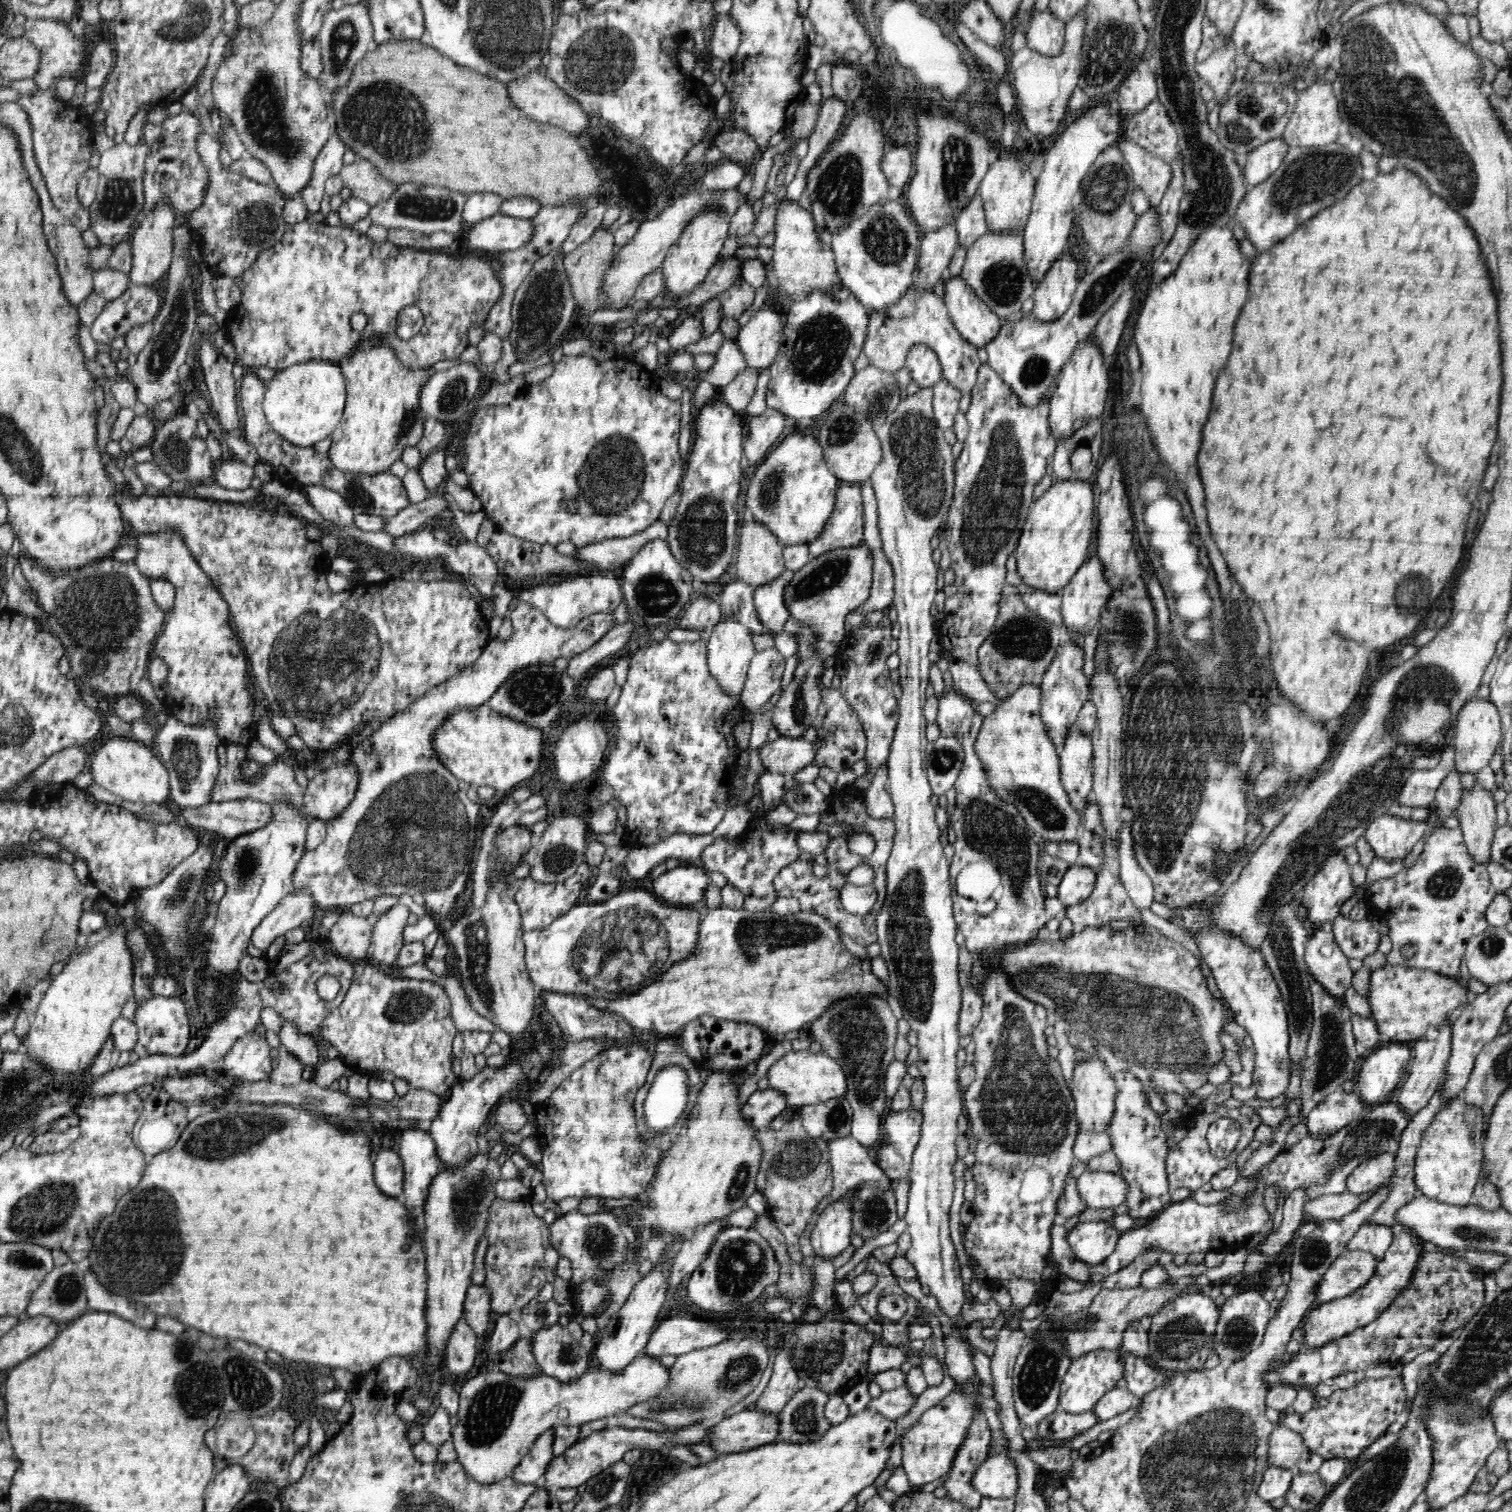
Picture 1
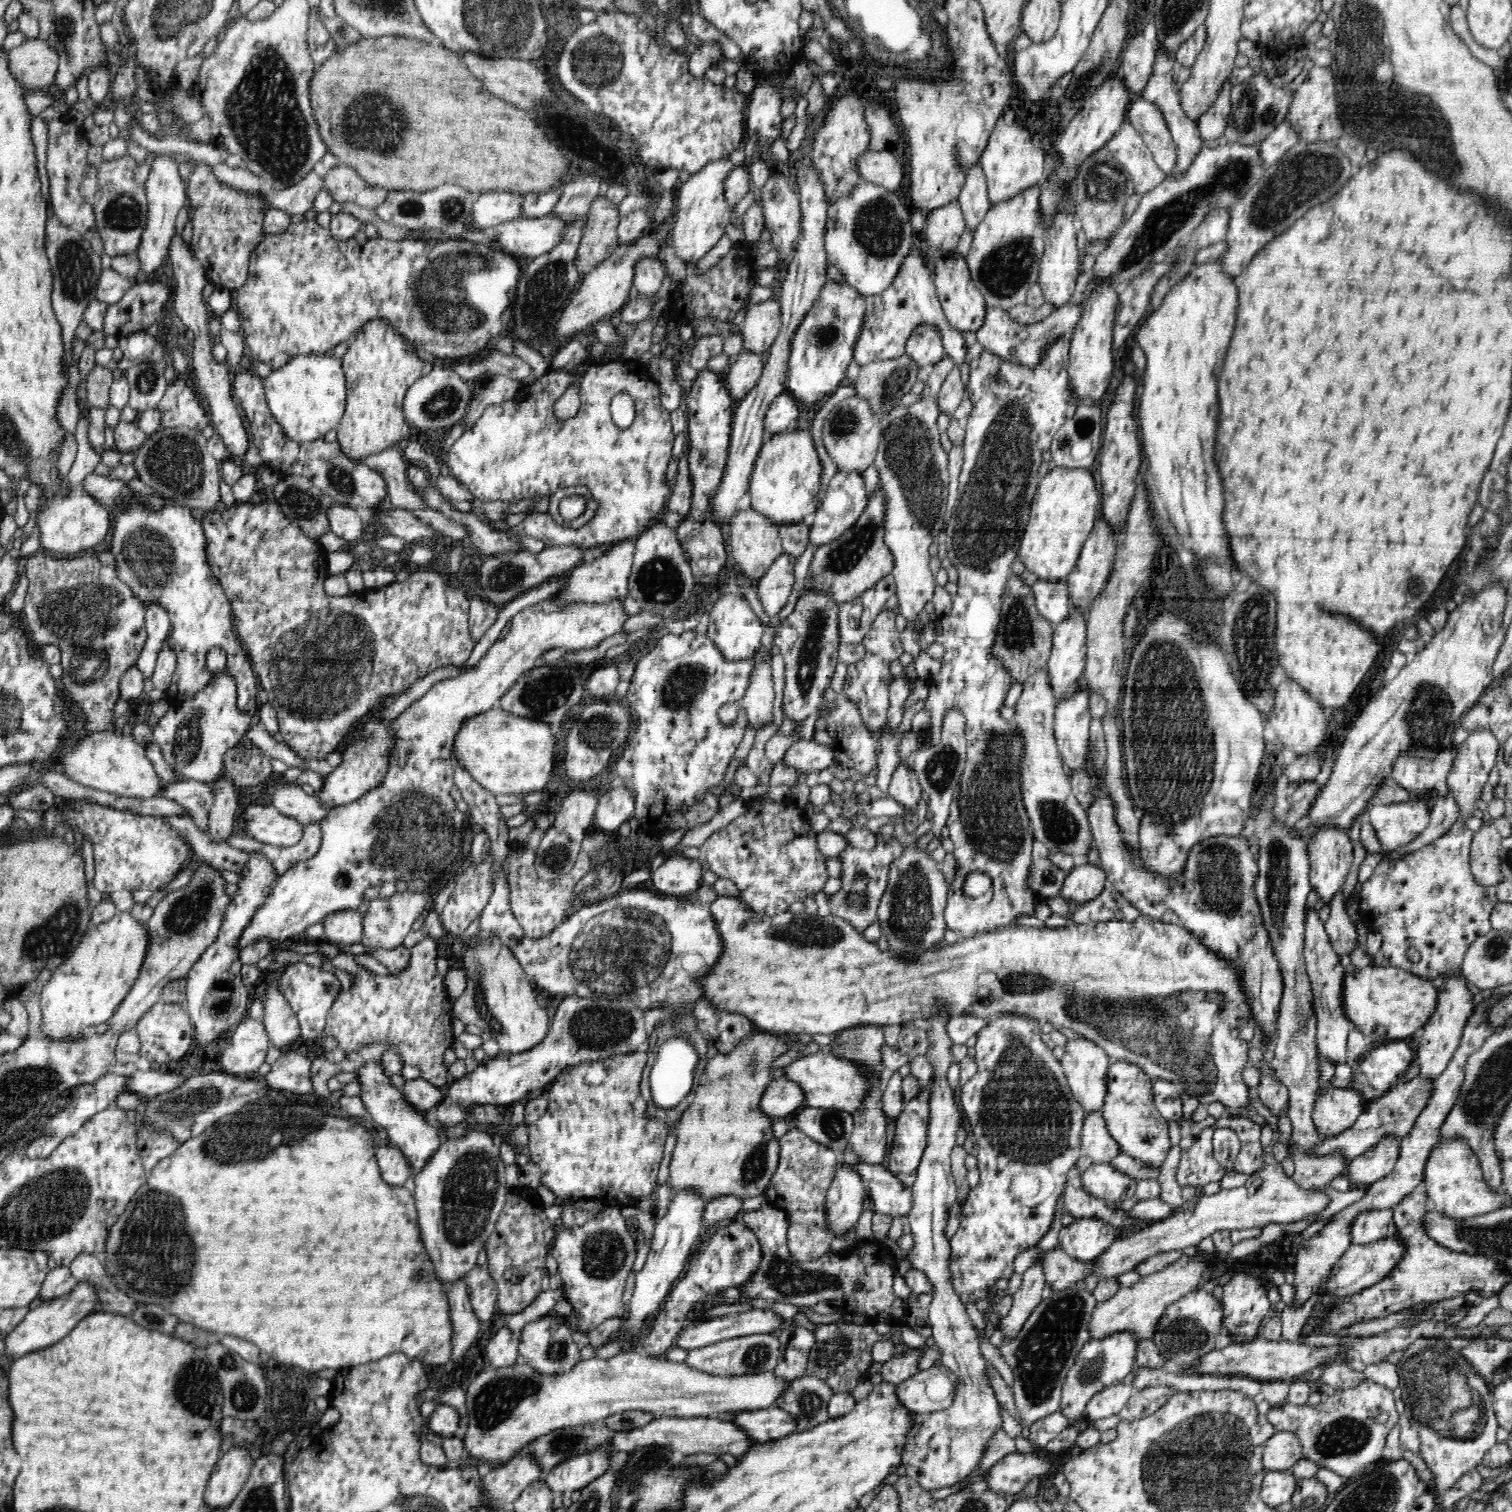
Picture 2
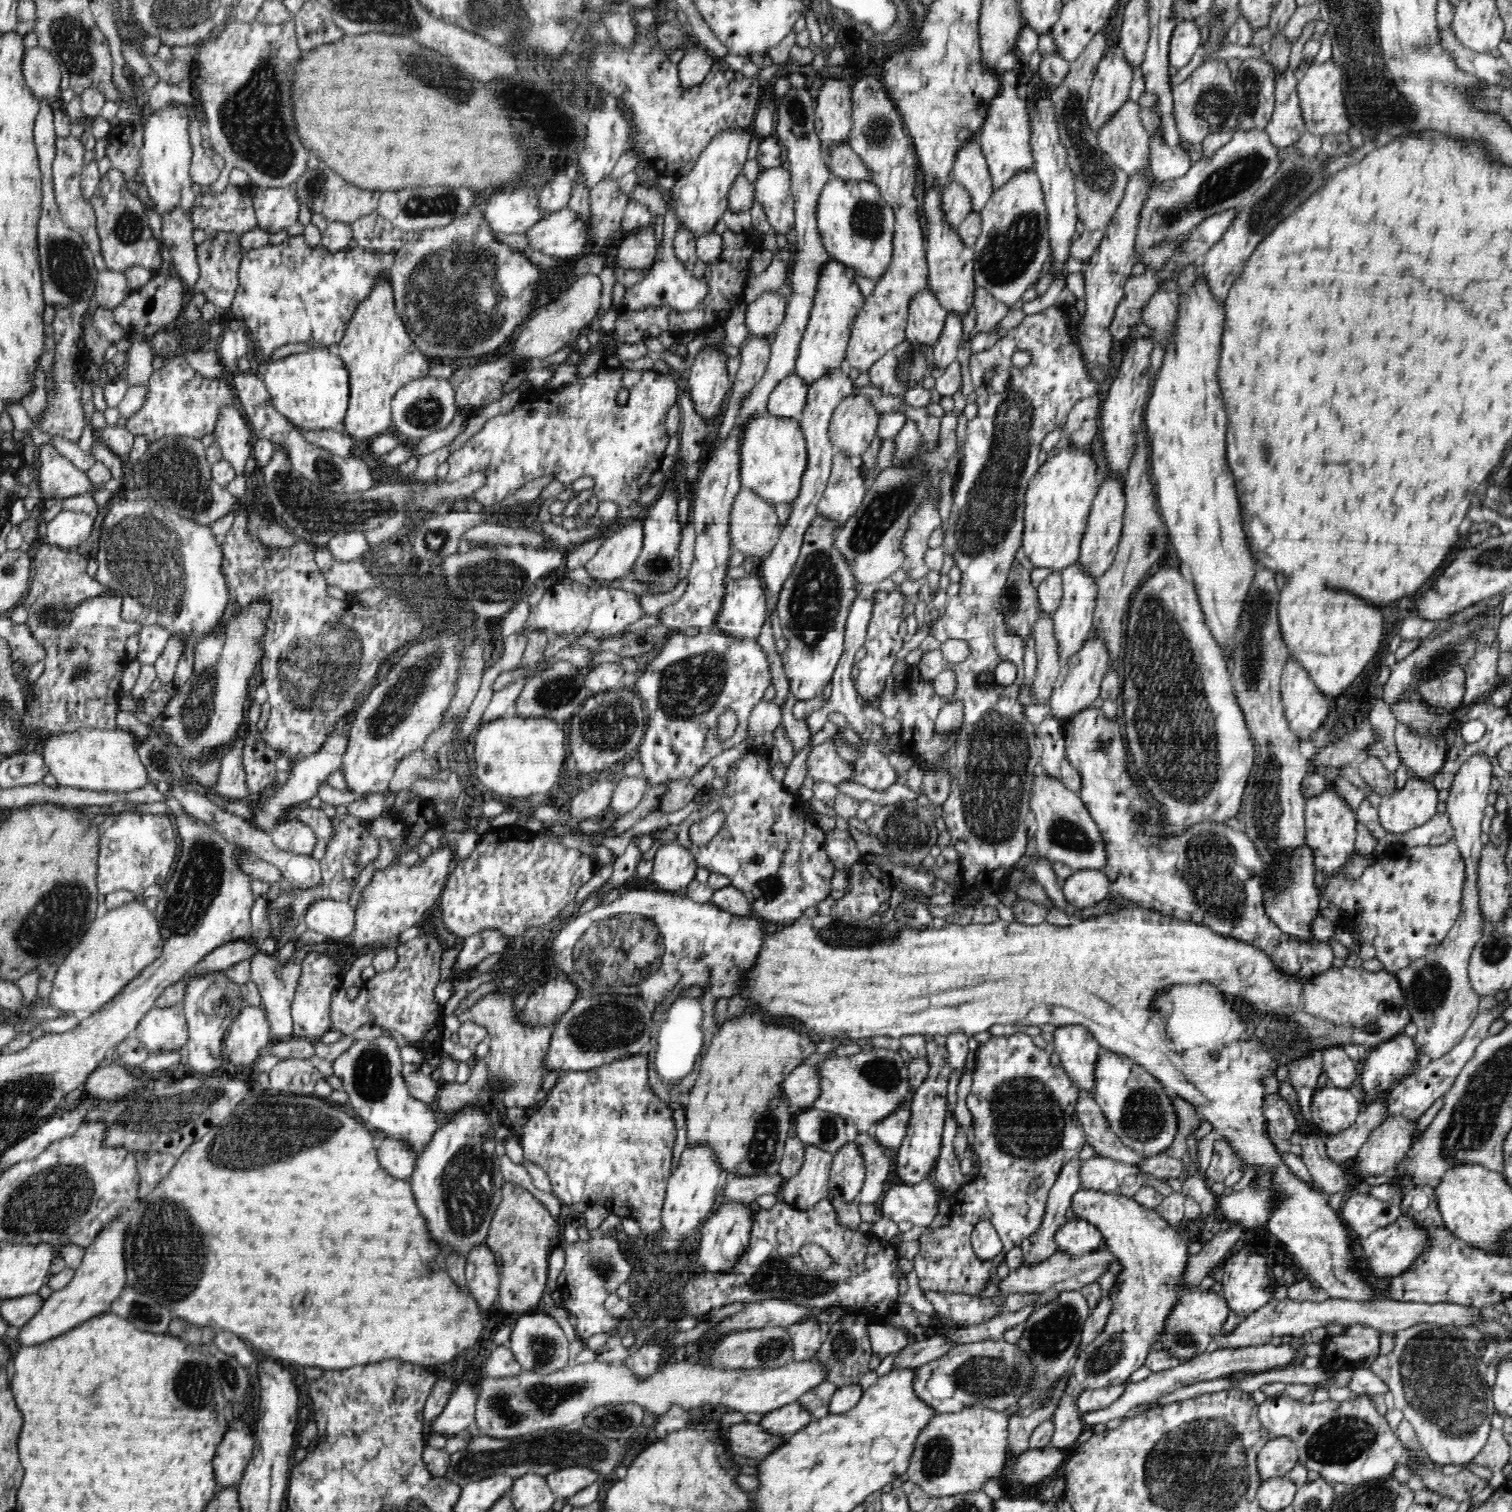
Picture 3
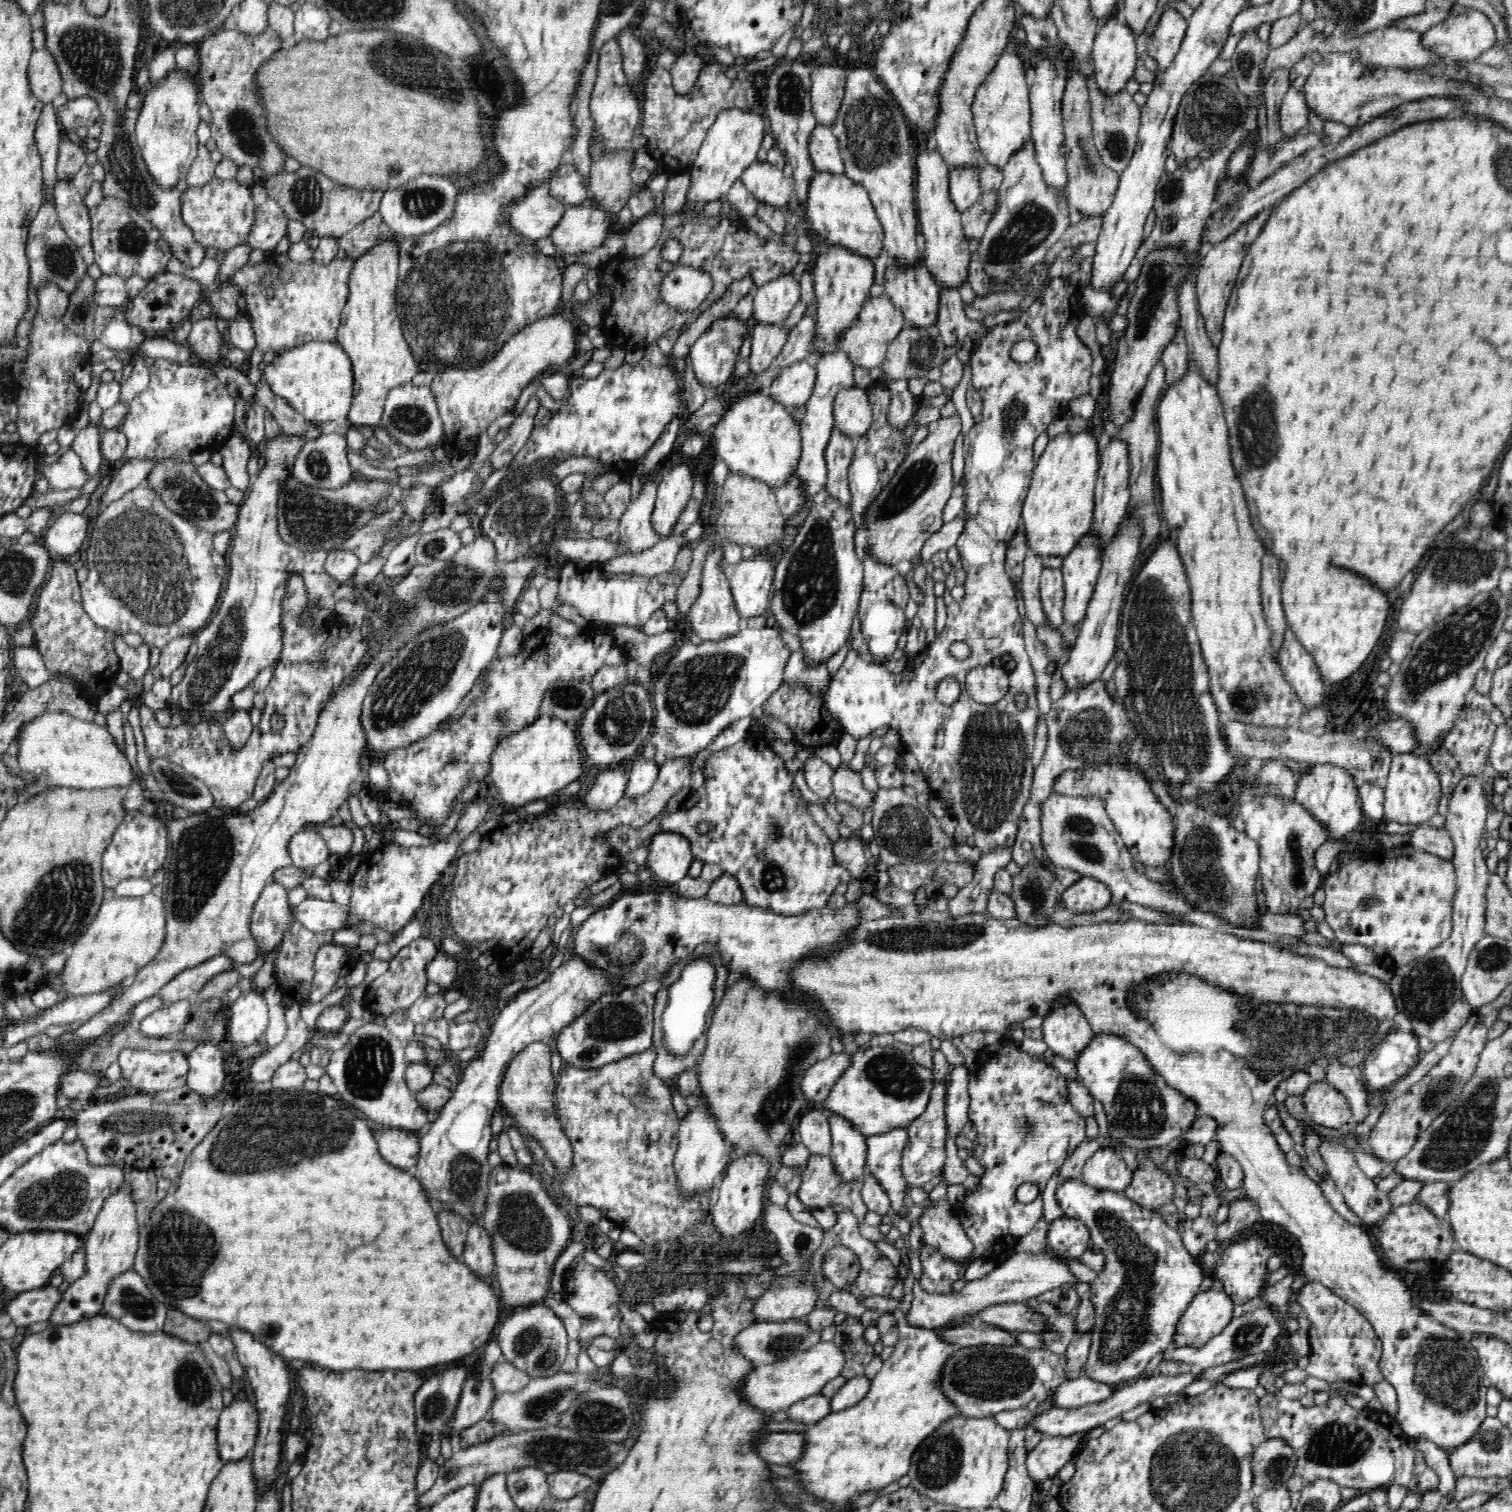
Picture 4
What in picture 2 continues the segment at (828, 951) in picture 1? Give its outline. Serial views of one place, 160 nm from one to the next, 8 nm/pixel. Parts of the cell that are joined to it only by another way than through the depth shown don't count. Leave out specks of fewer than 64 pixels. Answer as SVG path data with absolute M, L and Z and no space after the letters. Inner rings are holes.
M719 896L707 905L707 908L712 912L716 932L720 933L720 940L724 941L725 950L721 952L721 958L712 964L708 972L696 980L696 984L700 985L700 989L706 990L706 1000L710 1001L716 1009L726 1010L733 1014L744 1014L753 1023L755 1029L762 1028L763 1032L796 1037L799 1034L834 1035L840 1030L862 1026L900 1025L903 1027L907 1022L932 1019L938 1003L946 1004L948 1020L960 1014L971 1014L982 1019L988 1019L988 1016L996 1016L996 1014L1031 1014L1034 1019L1044 1018L1046 1022L1054 1025L1054 1028L1068 1028L1094 1042L1106 1051L1110 1062L1131 1062L1138 1065L1152 1080L1164 1079L1179 1084L1188 1096L1197 1097L1202 1105L1221 1102L1219 1104L1224 1105L1225 1111L1229 1112L1230 1116L1245 1116L1246 1108L1249 1108L1249 1087L1242 1079L1242 1070L1250 1065L1248 1062L1250 1048L1265 1050L1261 1030L1258 1029L1257 1022L1254 1022L1252 1009L1249 1008L1248 1001L1244 998L1244 991L1240 988L1240 976L1237 970L1234 970L1233 962L1221 961L1217 954L1213 954L1213 950L1209 950L1208 946L1202 946L1188 930L1180 926L1166 924L1147 915L1139 915L1135 922L1114 920L1080 925L1069 923L1064 928L1056 929L1047 928L1040 923L1024 927L1008 926L974 938L964 938L950 944L946 942L938 950L920 954L918 958L912 960L904 960L905 958L898 958L897 954L893 954L891 950L880 950L873 932L862 934L856 930L856 927L838 916L816 917L808 915L803 909L798 912L789 911L778 916L762 915L753 912L750 905L745 904L740 897L736 896Z

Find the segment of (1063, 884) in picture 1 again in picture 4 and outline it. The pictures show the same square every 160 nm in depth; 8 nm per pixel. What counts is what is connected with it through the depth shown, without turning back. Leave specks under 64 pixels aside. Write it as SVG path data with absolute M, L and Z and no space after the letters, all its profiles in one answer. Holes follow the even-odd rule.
M1081 876L1068 889L1062 889L1062 901L1068 910L1077 914L1094 913L1112 903L1111 891L1095 878Z

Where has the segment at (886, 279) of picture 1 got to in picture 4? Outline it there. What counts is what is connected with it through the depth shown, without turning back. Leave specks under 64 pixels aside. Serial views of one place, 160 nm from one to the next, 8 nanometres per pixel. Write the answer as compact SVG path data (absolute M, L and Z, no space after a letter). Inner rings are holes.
M816 171L811 178L806 214L816 230L818 241L828 245L840 245L862 257L876 258L883 248L884 231L879 216L871 203L867 190L845 174L832 174Z

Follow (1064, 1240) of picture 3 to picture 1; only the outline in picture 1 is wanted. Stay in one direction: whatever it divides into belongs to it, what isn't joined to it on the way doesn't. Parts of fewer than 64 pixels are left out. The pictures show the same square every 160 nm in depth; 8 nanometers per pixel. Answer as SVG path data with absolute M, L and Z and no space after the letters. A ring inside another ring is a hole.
M1079 1222L1067 1234L1067 1240L1080 1262L1094 1266L1114 1252L1122 1233L1112 1222Z

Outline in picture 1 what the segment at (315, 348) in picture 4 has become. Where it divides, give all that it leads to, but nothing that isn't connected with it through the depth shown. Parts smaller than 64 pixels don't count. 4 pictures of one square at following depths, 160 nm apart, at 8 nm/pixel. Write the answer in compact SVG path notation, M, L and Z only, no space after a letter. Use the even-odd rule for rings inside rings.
M322 360L306 361L277 371L265 385L265 418L280 437L294 446L314 447L340 424L345 408L346 385L338 364Z

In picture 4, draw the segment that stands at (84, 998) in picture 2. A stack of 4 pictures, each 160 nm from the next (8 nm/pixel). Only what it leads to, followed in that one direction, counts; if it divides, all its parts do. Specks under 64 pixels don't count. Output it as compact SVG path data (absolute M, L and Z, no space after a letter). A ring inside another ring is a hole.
M150 893L146 896L114 895L113 898L103 900L96 918L68 950L68 959L60 972L60 980L64 987L64 993L60 995L61 999L104 993L108 989L115 989L122 982L132 980L140 970L156 958L156 954L159 954L160 948L164 945L165 934L165 906L162 897Z

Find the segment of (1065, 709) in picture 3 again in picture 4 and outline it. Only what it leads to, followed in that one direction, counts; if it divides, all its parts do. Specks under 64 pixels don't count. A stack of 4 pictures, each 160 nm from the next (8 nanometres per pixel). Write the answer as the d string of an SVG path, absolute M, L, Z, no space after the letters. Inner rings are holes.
M1127 512L1119 524L1119 532L1101 552L1101 568L1096 581L1091 601L1087 606L1087 613L1079 624L1078 635L1071 646L1066 664L1062 668L1062 679L1066 682L1068 691L1082 689L1100 679L1112 656L1120 656L1118 643L1121 608L1125 601L1124 595L1127 585L1132 578L1132 569L1136 564L1136 556L1140 553L1141 535L1140 521L1132 513Z

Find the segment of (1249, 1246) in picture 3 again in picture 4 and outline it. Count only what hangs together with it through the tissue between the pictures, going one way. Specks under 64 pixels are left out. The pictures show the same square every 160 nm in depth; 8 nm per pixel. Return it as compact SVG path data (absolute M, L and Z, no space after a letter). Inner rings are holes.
M1256 1221L1248 1228L1244 1228L1241 1232L1236 1232L1232 1238L1223 1240L1218 1243L1217 1253L1222 1256L1222 1250L1226 1246L1230 1246L1232 1242L1242 1238L1248 1238L1257 1235L1266 1241L1266 1245L1270 1248L1271 1255L1268 1258L1266 1269L1271 1273L1279 1269L1282 1265L1287 1268L1289 1274L1300 1274L1300 1246L1296 1246L1296 1242L1292 1242L1292 1238L1288 1238L1288 1234L1284 1234L1284 1230L1280 1230L1280 1226L1272 1222Z

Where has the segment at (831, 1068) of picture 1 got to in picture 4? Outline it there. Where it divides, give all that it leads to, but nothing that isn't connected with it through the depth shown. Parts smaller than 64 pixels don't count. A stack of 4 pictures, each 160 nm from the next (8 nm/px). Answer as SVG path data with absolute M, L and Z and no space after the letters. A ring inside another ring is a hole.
M899 1045L882 1047L868 1047L858 1050L852 1056L852 1062L848 1068L840 1074L836 1084L832 1086L830 1094L823 1100L824 1110L828 1113L836 1113L846 1118L865 1137L870 1137L882 1132L894 1130L897 1127L908 1128L912 1120L916 1120L928 1106L930 1092L934 1086L932 1068L922 1067L918 1061L912 1060L913 1056L901 1050Z

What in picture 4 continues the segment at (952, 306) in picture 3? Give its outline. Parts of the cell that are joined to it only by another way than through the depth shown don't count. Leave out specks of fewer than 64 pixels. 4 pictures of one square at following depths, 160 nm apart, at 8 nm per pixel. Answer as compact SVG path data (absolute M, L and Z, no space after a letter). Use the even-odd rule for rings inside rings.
M922 151L916 158L915 169L915 205L920 220L920 232L925 238L922 263L932 273L932 280L936 281L938 288L959 288L967 280L971 251L962 228L961 213L950 199L948 166L944 157L936 151Z

